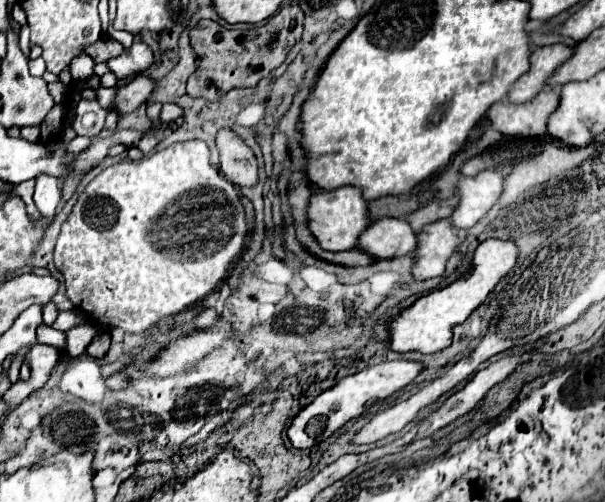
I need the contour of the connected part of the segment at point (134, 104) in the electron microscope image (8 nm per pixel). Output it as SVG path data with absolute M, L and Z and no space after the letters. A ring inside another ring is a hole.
M140 74L128 86L118 88L118 96L114 100L114 110L120 114L128 114L136 110L140 104L150 100L150 94L156 90L156 80Z

